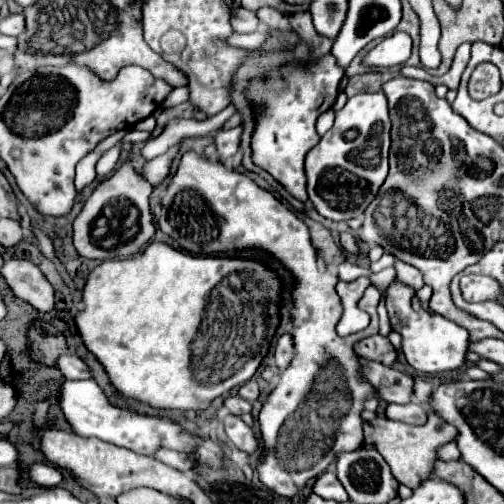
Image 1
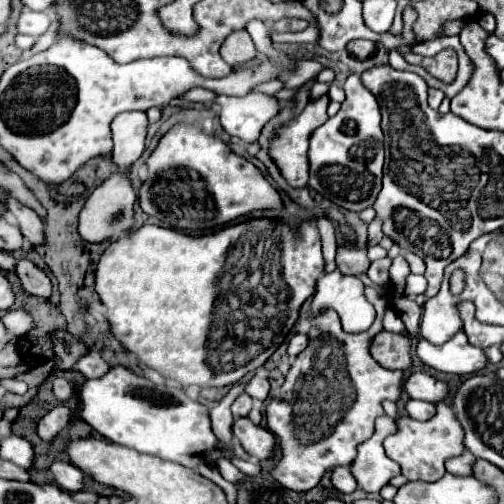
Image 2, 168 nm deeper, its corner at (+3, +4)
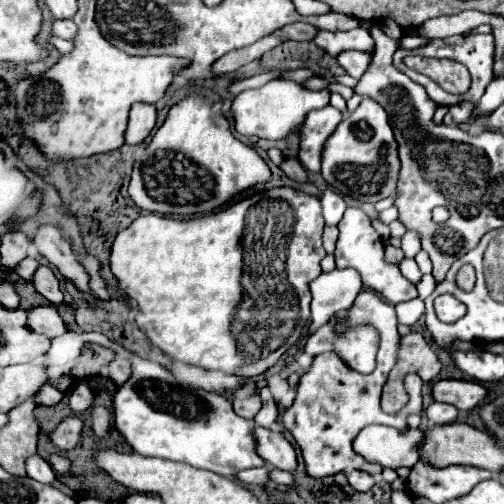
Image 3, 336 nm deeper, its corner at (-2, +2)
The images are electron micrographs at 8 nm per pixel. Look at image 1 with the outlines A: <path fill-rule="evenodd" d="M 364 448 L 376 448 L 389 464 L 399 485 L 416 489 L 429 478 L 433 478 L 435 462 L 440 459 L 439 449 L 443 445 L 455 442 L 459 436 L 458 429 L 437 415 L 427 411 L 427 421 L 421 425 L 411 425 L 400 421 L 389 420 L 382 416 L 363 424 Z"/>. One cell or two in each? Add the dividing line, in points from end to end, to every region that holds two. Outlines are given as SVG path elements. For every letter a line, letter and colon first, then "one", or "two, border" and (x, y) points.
A: one

